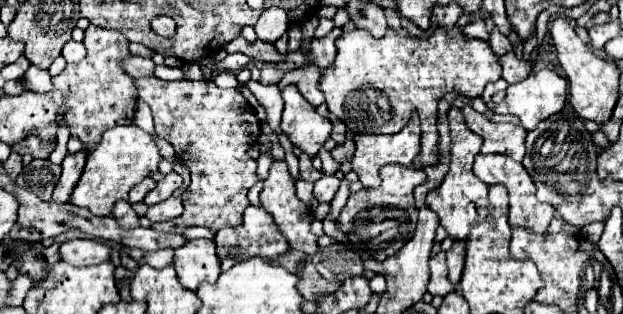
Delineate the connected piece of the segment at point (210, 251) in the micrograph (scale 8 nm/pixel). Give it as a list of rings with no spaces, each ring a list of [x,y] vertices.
[[[198,238],[174,250],[174,268],[182,286],[196,290],[202,282],[216,282],[220,276],[220,260],[214,240]]]

